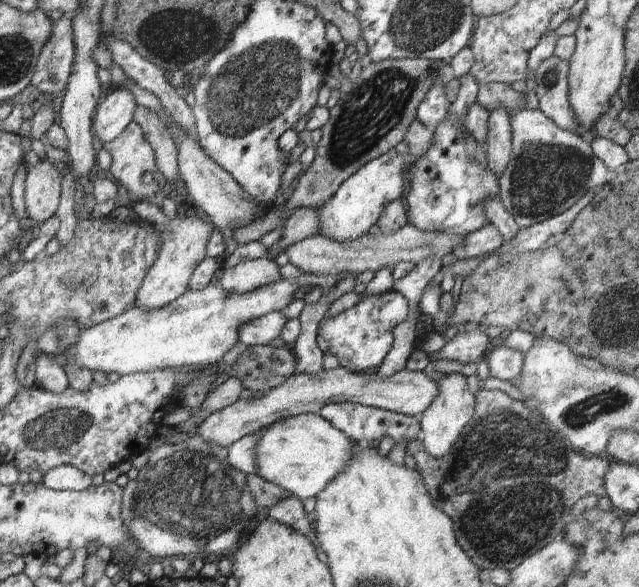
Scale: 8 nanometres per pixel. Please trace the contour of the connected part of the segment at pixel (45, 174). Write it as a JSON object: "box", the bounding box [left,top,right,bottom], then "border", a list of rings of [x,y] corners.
{"box":[25,160,63,221],"border":[[[44,160],[27,170],[25,201],[29,219],[46,221],[57,213],[63,171]]]}

